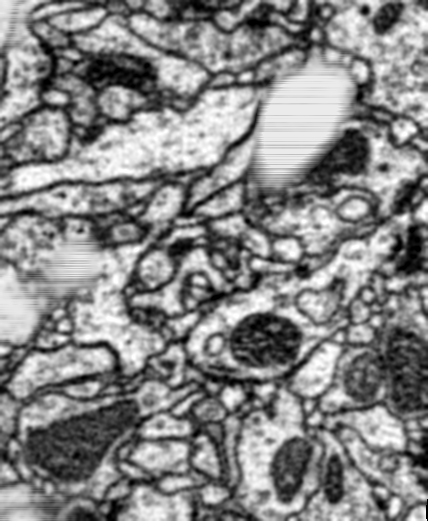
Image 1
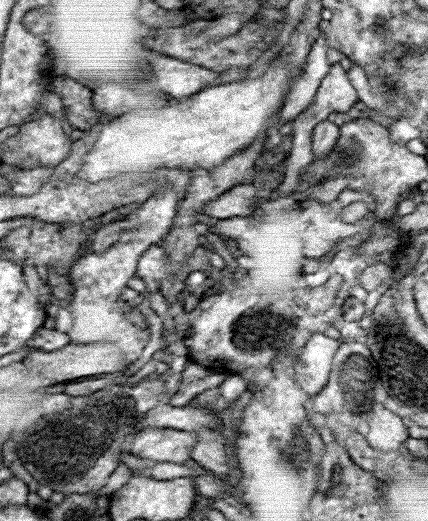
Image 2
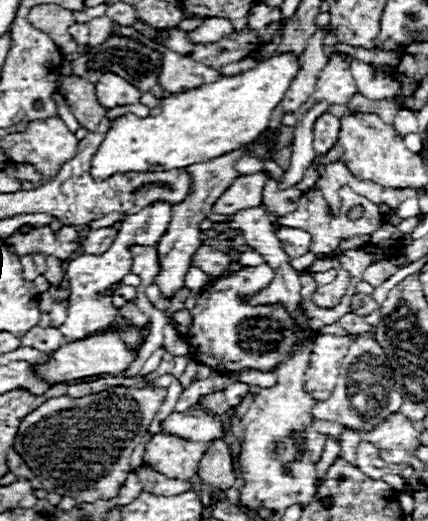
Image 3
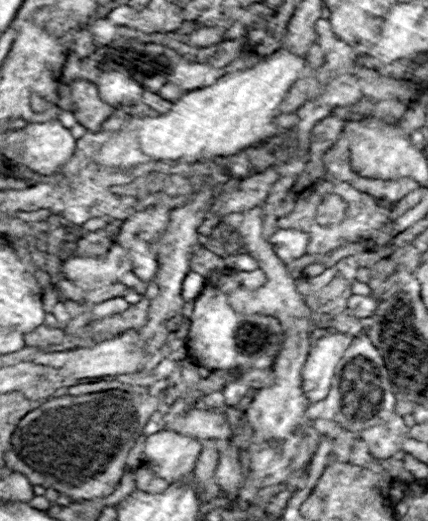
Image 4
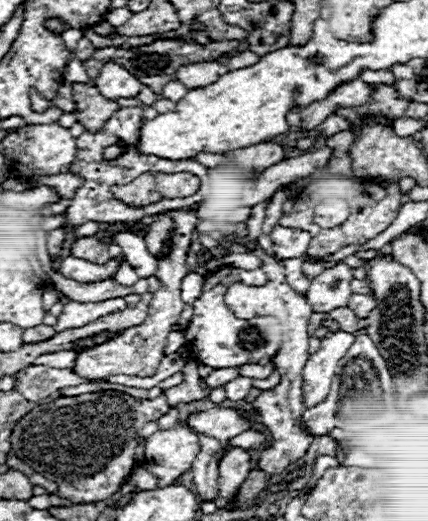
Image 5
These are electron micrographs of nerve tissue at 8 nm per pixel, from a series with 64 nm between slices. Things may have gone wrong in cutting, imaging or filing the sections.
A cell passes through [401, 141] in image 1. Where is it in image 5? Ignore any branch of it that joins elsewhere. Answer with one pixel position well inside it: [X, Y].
[418, 111]

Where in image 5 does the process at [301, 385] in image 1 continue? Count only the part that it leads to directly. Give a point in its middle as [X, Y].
[318, 372]

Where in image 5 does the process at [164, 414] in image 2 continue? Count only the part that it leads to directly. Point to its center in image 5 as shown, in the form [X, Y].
[219, 423]

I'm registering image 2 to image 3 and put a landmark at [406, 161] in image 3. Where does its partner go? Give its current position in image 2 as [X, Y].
[409, 161]

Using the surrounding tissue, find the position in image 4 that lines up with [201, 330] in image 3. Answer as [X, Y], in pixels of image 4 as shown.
[198, 335]

